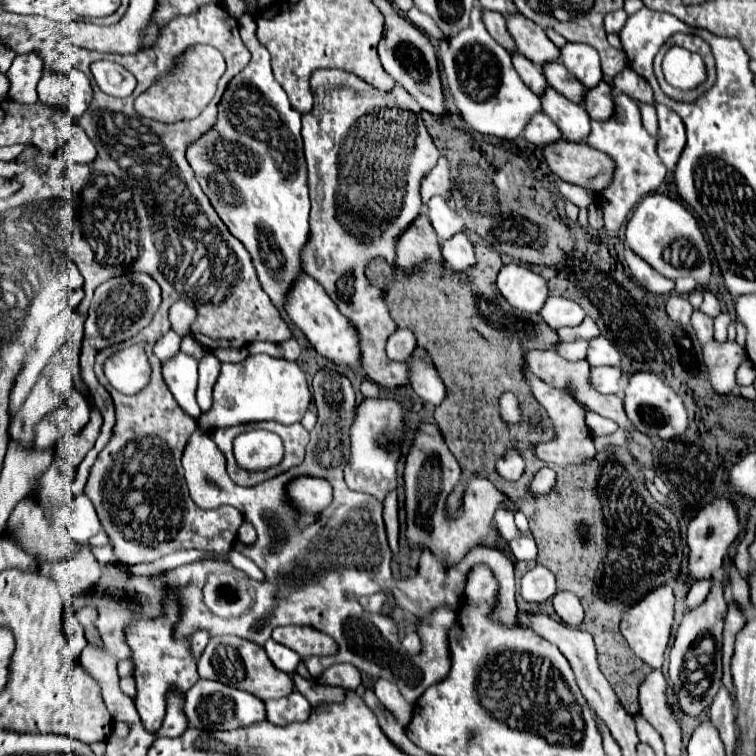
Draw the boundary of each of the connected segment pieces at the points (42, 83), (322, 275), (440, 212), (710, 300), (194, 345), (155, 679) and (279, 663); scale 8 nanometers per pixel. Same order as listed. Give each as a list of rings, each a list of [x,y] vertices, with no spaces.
[[[43,70],[43,76],[37,84],[37,92],[41,102],[51,106],[65,106],[65,98],[71,92],[71,82],[67,74],[53,74],[51,70]]]
[[[317,70],[311,78],[311,90],[313,90],[314,104],[313,110],[303,114],[303,144],[305,144],[305,158],[307,158],[307,170],[309,170],[309,196],[311,196],[311,218],[309,218],[309,226],[311,226],[311,234],[309,234],[309,242],[305,246],[305,250],[301,250],[301,268],[311,274],[325,290],[327,294],[331,296],[331,300],[337,304],[339,312],[349,318],[349,322],[353,322],[353,328],[357,330],[359,334],[359,346],[361,346],[361,370],[365,372],[365,376],[373,382],[377,382],[379,386],[387,386],[387,388],[395,388],[395,386],[403,386],[403,384],[409,384],[407,380],[407,362],[409,358],[403,362],[393,362],[387,358],[385,354],[385,340],[389,334],[393,334],[397,330],[397,324],[391,320],[389,316],[389,310],[385,306],[385,300],[383,300],[383,294],[381,294],[381,288],[373,286],[367,278],[365,278],[365,264],[371,260],[371,258],[385,258],[389,264],[395,264],[395,238],[397,234],[407,228],[421,212],[421,178],[425,178],[425,174],[429,174],[429,170],[437,164],[437,158],[439,158],[439,152],[431,140],[431,136],[427,134],[425,130],[425,124],[421,120],[421,106],[415,102],[415,100],[405,100],[405,96],[395,96],[393,100],[379,100],[389,98],[389,92],[379,92],[377,88],[369,86],[367,82],[363,82],[361,78],[357,78],[355,74],[349,74],[345,70]]]
[[[431,198],[425,206],[427,206],[427,216],[441,240],[451,238],[453,234],[463,230],[463,222],[459,214],[451,210],[443,198]]]
[[[703,290],[703,294],[705,294],[705,302],[701,304],[701,312],[703,314],[709,314],[709,316],[717,316],[719,312],[721,312],[721,306],[719,306],[719,300],[717,300],[717,296],[713,294],[713,292],[707,292],[707,290]]]
[[[187,336],[182,339],[180,350],[187,354],[191,354],[196,360],[200,360],[207,349],[193,336]]]
[[[171,594],[167,598],[165,616],[161,616],[157,620],[133,622],[129,626],[129,630],[125,632],[125,640],[133,650],[133,664],[135,664],[135,672],[133,672],[135,682],[137,682],[135,708],[141,716],[145,730],[149,730],[151,734],[155,734],[161,728],[161,722],[165,718],[165,692],[173,684],[187,690],[189,686],[193,686],[199,680],[197,660],[191,656],[189,646],[187,646],[189,638],[185,638],[185,640],[173,638],[173,626],[177,622],[177,614],[179,614],[179,606],[177,606],[175,596]]]
[[[269,638],[269,640],[265,642],[265,650],[267,650],[269,660],[271,660],[279,670],[283,670],[283,672],[287,672],[287,674],[293,674],[295,668],[297,668],[297,664],[301,662],[301,656],[299,656],[297,652],[293,652],[291,648],[275,642],[273,638]]]

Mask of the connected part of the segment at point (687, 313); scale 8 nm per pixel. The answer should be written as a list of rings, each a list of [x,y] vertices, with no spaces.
[[[671,294],[669,300],[667,300],[667,314],[673,322],[677,324],[689,324],[691,322],[691,314],[693,314],[693,308],[691,304],[687,302],[685,296],[679,296],[679,294]]]

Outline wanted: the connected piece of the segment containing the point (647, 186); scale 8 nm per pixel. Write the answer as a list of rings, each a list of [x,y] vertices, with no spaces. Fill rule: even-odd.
[[[625,94],[615,96],[615,112],[609,122],[597,122],[591,120],[591,132],[589,138],[585,138],[585,144],[609,154],[615,162],[613,170],[613,182],[599,194],[599,206],[603,210],[603,224],[607,232],[617,232],[623,222],[629,216],[629,210],[635,208],[647,194],[655,192],[661,182],[665,180],[665,166],[661,164],[657,150],[655,150],[655,138],[647,134],[647,130],[641,124],[641,112],[639,106]]]

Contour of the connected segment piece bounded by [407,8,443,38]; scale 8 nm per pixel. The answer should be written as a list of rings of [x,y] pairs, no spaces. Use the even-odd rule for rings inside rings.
[[[411,8],[411,10],[407,12],[407,18],[409,18],[419,30],[423,30],[425,34],[429,34],[431,38],[443,38],[443,34],[441,34],[441,30],[437,28],[437,24],[435,24],[427,14],[419,12],[417,8]]]

